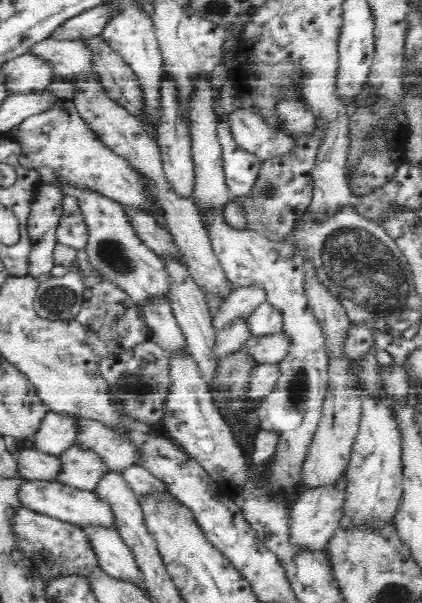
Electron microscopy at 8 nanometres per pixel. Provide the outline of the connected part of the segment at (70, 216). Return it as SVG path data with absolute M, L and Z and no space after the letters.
M63 196L60 199L60 217L55 234L58 242L77 249L87 244L88 230L80 206L72 197Z

